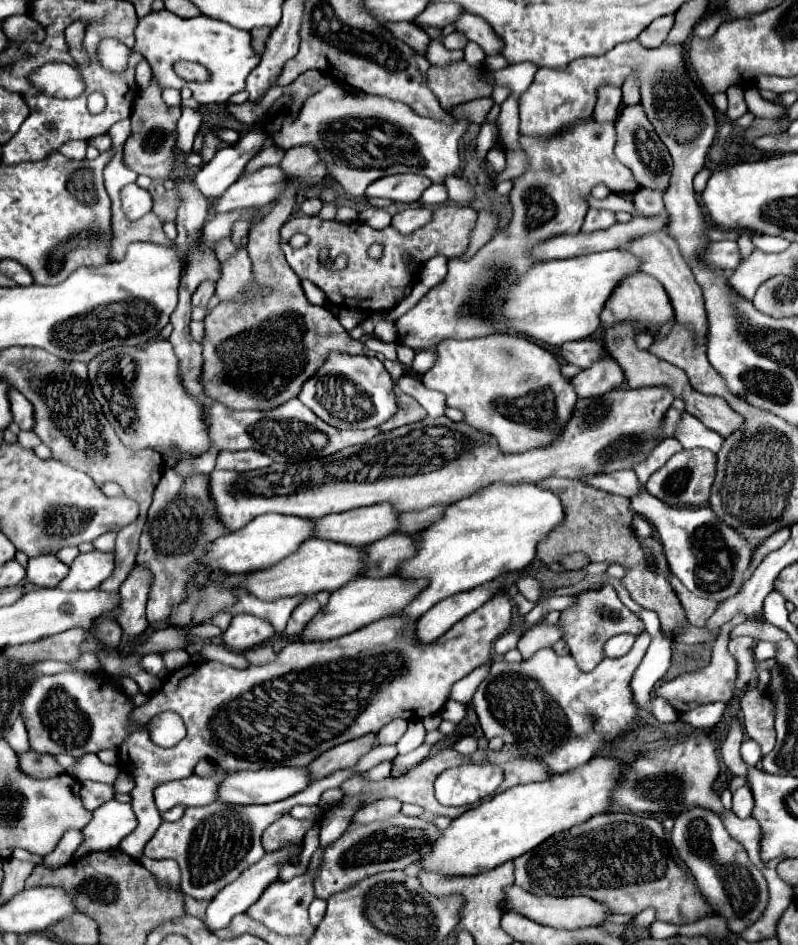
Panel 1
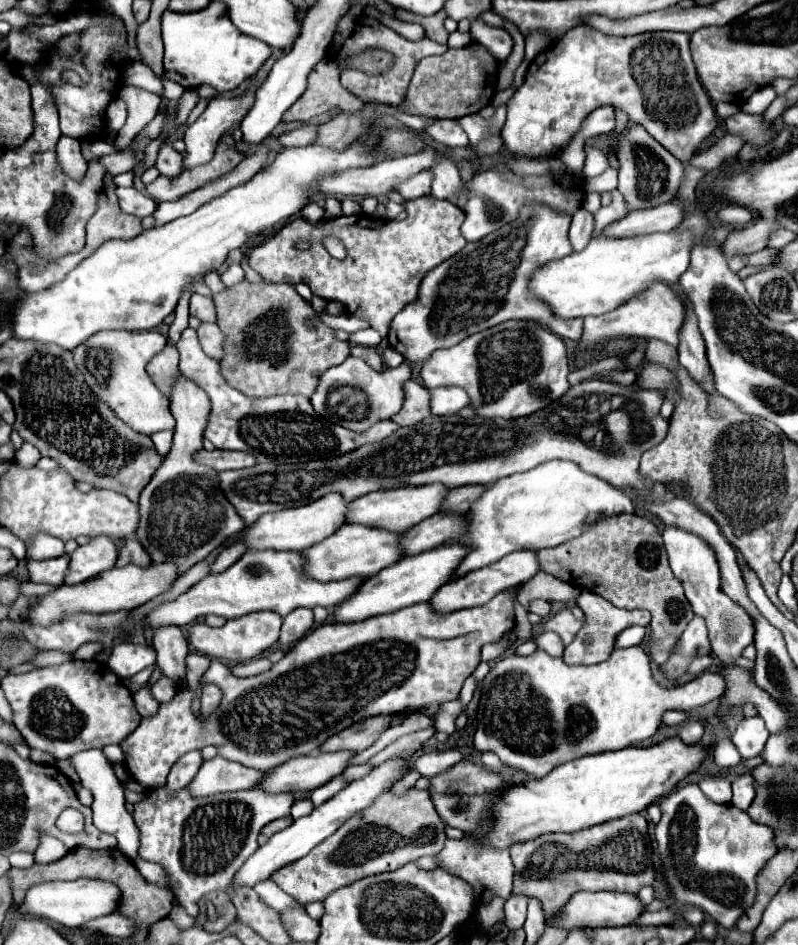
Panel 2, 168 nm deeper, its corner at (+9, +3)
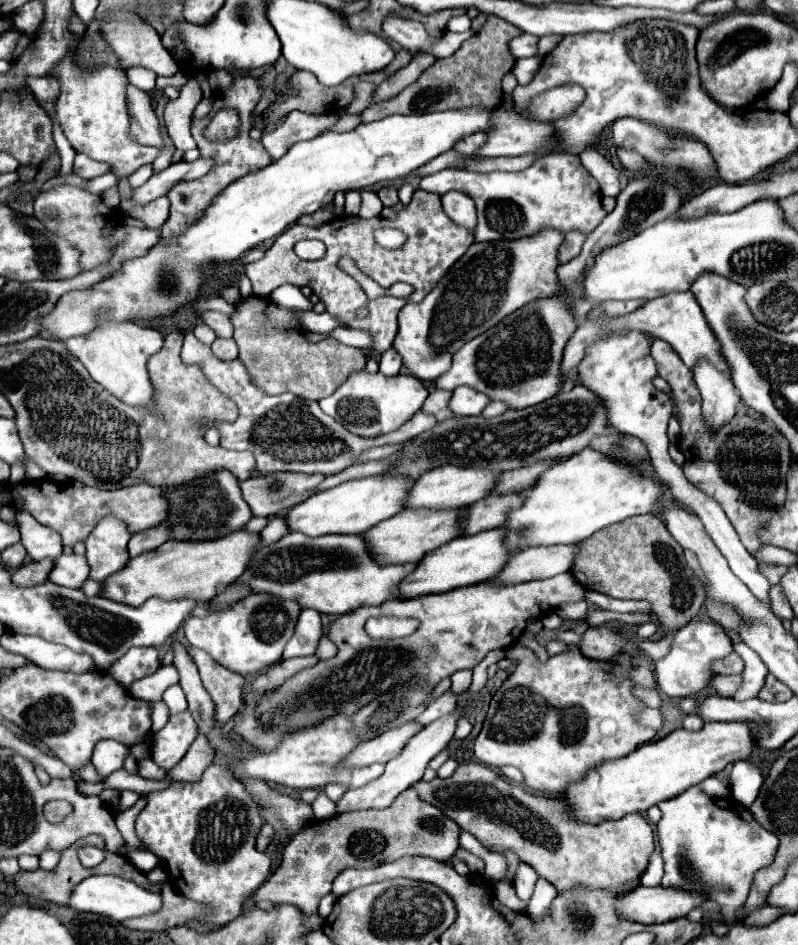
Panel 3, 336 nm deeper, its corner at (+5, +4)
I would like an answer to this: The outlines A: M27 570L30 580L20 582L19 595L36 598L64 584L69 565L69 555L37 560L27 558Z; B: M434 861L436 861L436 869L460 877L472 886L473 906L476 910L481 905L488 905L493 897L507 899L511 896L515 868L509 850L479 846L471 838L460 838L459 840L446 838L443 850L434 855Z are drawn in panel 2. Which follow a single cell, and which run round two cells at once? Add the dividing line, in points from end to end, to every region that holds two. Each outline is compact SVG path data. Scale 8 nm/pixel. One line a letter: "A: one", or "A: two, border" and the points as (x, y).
A: two, border (29, 580), (35, 583), (49, 584), (54, 588)
B: one

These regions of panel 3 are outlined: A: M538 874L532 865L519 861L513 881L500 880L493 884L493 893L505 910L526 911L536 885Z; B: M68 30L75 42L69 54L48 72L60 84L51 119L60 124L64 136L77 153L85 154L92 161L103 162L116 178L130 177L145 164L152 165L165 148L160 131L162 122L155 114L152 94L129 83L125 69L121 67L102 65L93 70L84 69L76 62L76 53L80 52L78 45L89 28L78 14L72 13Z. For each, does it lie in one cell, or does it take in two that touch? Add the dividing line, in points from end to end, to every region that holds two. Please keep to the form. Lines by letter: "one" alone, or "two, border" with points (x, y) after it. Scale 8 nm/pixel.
A: two, border (513, 881), (515, 892), (528, 902)
B: two, border (129, 83), (125, 88), (130, 122), (129, 134), (139, 143), (154, 145), (160, 150)

